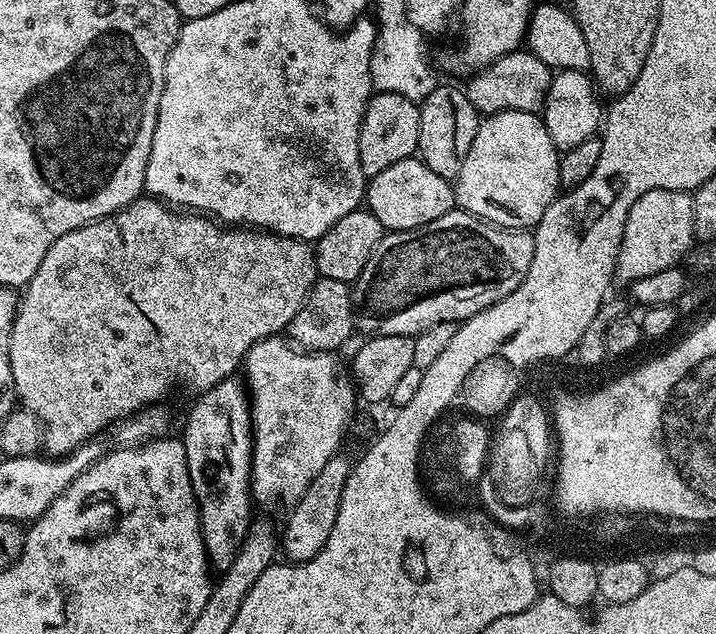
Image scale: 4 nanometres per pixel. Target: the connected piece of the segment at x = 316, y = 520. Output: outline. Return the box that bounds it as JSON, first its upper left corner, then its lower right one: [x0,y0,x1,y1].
[282,454,353,562]

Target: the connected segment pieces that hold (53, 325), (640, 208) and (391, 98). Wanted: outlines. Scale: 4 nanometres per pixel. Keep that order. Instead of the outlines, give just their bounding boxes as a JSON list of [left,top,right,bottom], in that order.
[[10,200,317,458],[616,190,697,282],[358,92,420,177]]

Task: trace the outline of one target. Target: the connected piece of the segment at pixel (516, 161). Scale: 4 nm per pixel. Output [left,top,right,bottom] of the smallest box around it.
[454,110,562,229]

